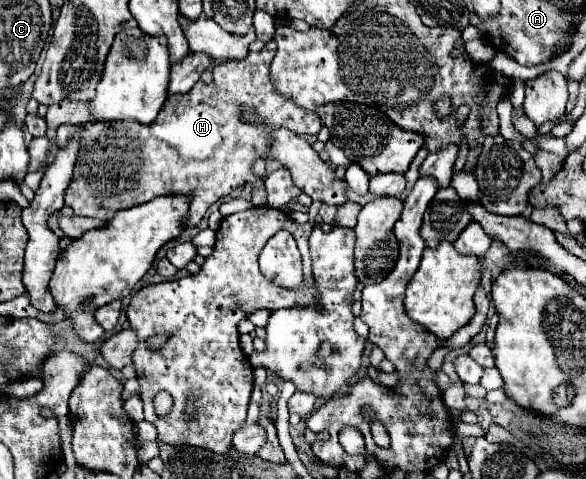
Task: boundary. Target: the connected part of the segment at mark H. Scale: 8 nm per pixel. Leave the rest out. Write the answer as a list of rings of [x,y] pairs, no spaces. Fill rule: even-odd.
[[[275,41],[265,43],[265,47],[259,53],[247,53],[245,59],[233,59],[223,65],[213,65],[211,75],[213,83],[207,85],[203,81],[197,81],[195,87],[183,95],[171,95],[161,109],[159,117],[151,125],[139,125],[135,119],[127,121],[97,121],[85,125],[85,131],[81,133],[81,149],[77,155],[77,165],[73,171],[73,179],[65,191],[65,205],[75,211],[75,215],[83,217],[97,217],[103,221],[109,221],[115,211],[129,209],[141,203],[147,203],[153,197],[159,195],[173,195],[173,193],[185,193],[191,195],[191,209],[189,219],[185,221],[187,227],[195,227],[205,211],[217,203],[221,197],[229,195],[233,189],[251,183],[253,185],[253,205],[261,207],[267,203],[267,195],[263,191],[261,179],[251,171],[253,163],[257,159],[267,159],[269,149],[273,143],[273,131],[279,127],[287,127],[289,131],[297,135],[317,135],[323,123],[319,121],[319,115],[307,109],[301,109],[295,105],[295,101],[285,99],[271,83],[269,79],[269,65],[273,61],[273,55],[277,51]],[[241,109],[255,111],[263,123],[251,123],[245,117],[241,117]]]

